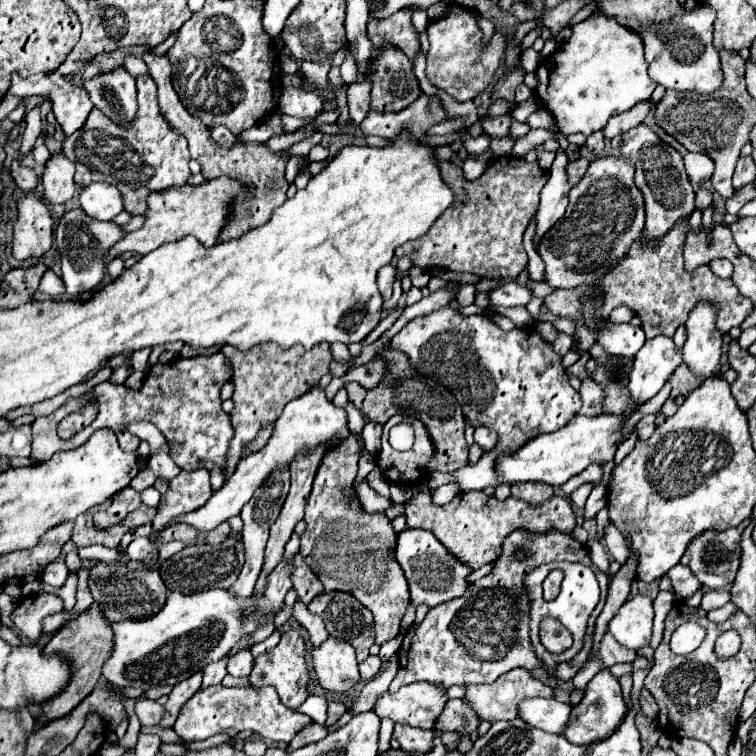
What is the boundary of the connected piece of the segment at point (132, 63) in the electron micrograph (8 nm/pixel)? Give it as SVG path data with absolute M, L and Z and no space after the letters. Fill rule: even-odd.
M128 54L124 60L126 60L126 64L124 64L124 66L126 66L126 70L128 70L134 78L136 78L136 76L140 76L140 74L144 74L144 72L148 70L148 68L146 68L146 64L144 64L140 58L136 58L134 54Z

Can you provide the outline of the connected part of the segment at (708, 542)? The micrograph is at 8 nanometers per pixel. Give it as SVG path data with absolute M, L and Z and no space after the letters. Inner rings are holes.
M750 518L744 520L740 526L728 528L724 532L718 532L718 530L706 530L706 532L702 532L700 536L696 536L688 544L688 548L686 548L680 564L688 566L692 570L692 574L702 582L704 588L710 588L710 590L728 588L734 582L736 572L740 568L740 556L742 556L740 538L742 538L742 532L746 530L748 524L750 524Z

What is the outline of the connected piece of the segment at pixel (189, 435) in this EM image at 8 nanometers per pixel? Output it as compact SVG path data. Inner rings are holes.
M218 352L214 356L178 358L178 362L170 362L170 364L158 362L148 372L144 386L140 390L102 382L90 394L84 394L80 398L70 398L62 408L58 408L50 416L40 416L34 420L32 432L36 434L32 438L30 458L36 458L38 462L42 462L44 458L50 458L54 452L76 448L84 444L92 436L92 432L104 426L112 428L114 432L122 432L132 422L152 422L166 436L170 444L170 456L180 468L212 470L214 464L224 466L224 452L228 450L228 440L234 436L234 428L232 428L230 416L222 410L220 388L230 378L232 378L232 364L224 354ZM88 402L98 402L100 412L96 420L88 428L84 428L84 432L76 434L74 438L60 440L56 434L60 420L72 412L78 412Z

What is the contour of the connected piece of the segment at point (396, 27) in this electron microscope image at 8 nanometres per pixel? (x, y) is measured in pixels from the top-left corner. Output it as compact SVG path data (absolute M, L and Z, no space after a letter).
M410 8L394 12L392 16L382 18L380 22L370 20L368 38L376 48L384 44L394 44L402 48L410 60L414 60L418 50L418 38L416 38L416 28L412 26L412 20L410 20Z

